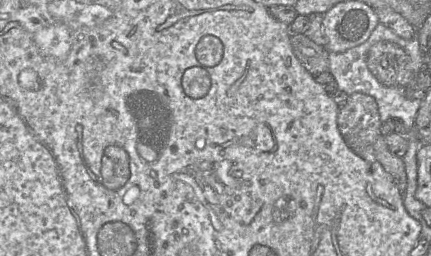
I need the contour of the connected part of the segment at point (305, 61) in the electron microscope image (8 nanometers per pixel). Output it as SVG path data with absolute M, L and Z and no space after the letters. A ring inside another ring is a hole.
M291 33L290 42L295 56L313 76L329 71L329 51L305 34Z

